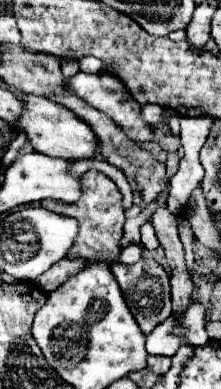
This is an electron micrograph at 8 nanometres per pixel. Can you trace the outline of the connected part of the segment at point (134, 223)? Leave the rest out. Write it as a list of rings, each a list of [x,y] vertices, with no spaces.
[[[146,208],[144,212],[140,212],[136,218],[128,218],[126,220],[126,230],[124,230],[124,238],[120,240],[120,248],[126,248],[130,244],[140,244],[140,226],[144,224],[144,220],[148,220],[152,216],[152,208]]]

